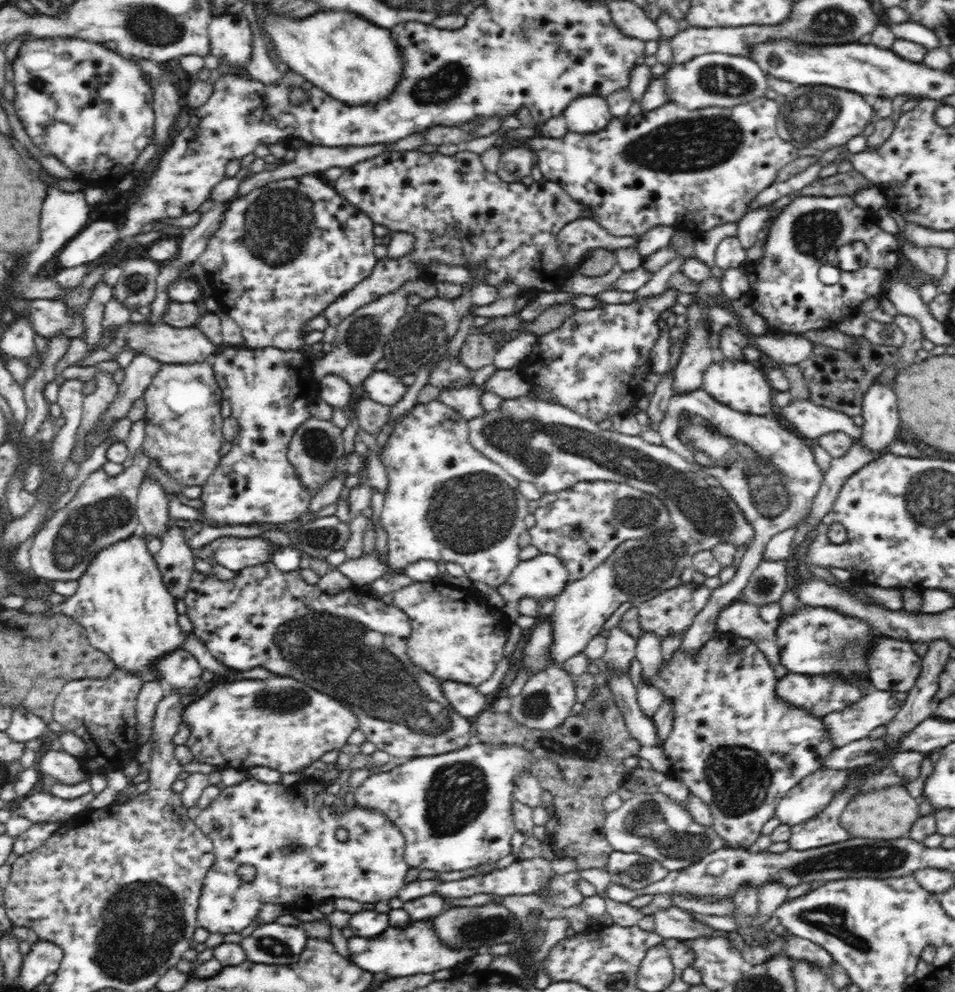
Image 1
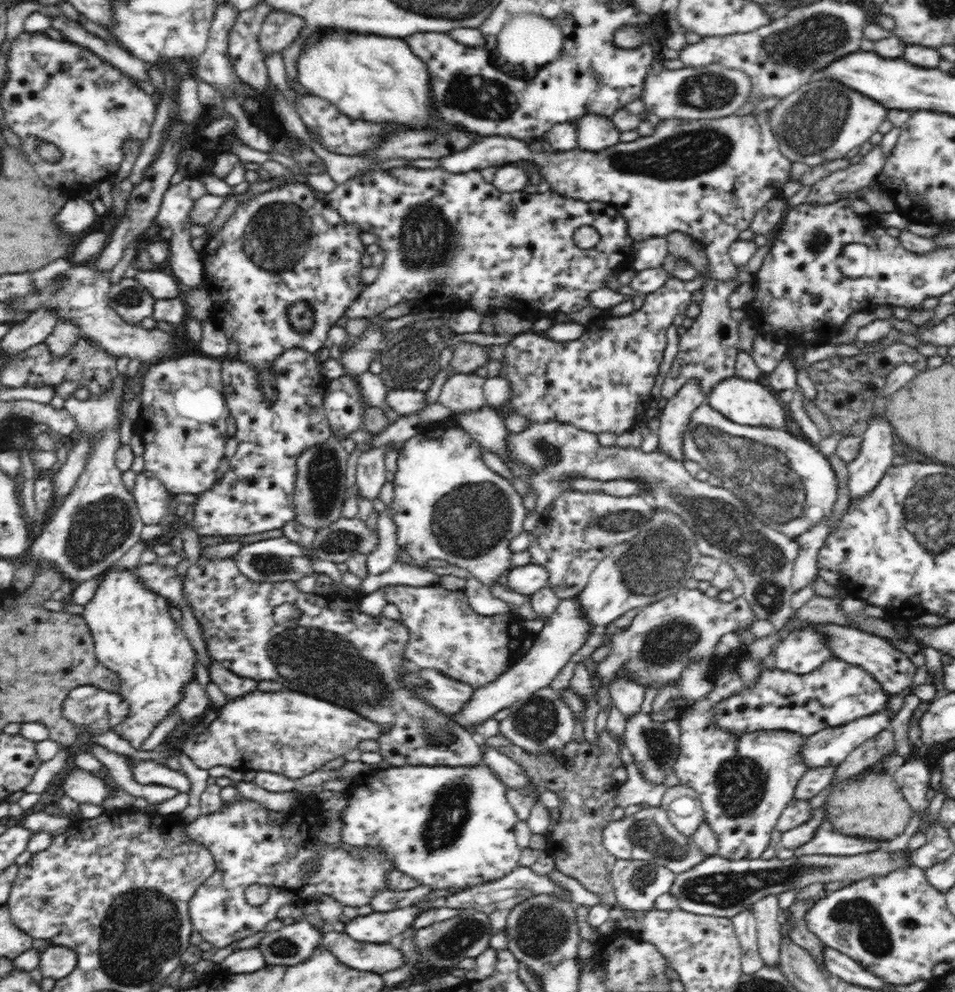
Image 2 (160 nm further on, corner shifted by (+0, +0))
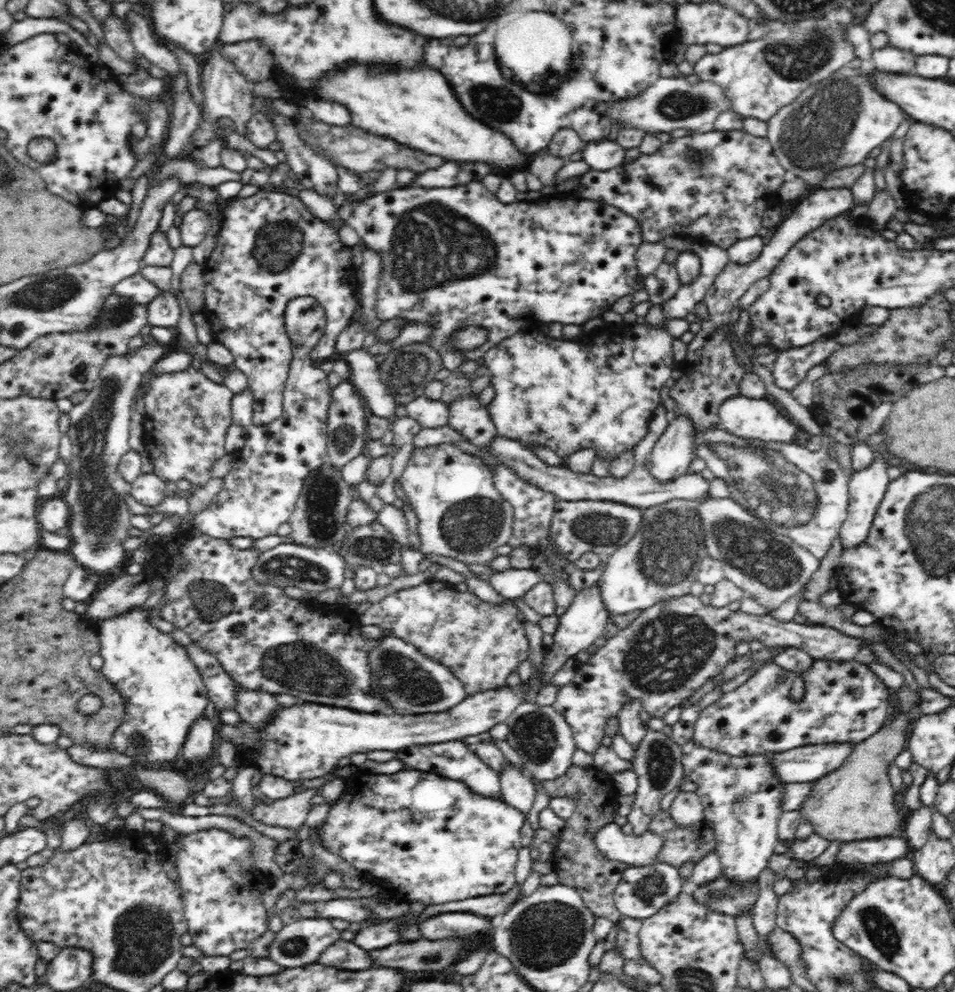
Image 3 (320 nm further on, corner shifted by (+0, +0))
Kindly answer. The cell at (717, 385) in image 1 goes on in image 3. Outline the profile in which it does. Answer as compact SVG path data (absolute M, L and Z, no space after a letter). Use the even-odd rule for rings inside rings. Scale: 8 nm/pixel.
M738 396L723 402L719 411L720 428L730 433L730 435L748 439L751 444L776 442L794 443L796 434L800 428L792 421L784 418L775 406L767 399L756 400Z

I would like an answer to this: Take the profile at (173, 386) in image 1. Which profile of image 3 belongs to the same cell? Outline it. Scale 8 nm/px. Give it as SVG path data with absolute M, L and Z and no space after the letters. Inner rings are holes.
M188 366L180 372L162 372L152 376L143 400L146 404L144 443L153 462L153 474L164 482L187 480L193 488L212 478L212 467L225 456L228 428L233 424L233 393Z

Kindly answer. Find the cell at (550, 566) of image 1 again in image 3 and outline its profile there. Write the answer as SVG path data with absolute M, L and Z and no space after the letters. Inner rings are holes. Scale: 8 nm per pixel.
M508 569L496 571L489 576L489 584L507 599L517 599L524 596L533 586L542 582L540 574L530 569Z

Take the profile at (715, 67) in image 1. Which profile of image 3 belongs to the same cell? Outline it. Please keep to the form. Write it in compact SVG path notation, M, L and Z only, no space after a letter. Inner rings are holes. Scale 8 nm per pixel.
M660 76L641 95L616 102L603 102L595 109L611 122L617 122L621 126L633 126L643 130L645 134L653 135L680 128L698 130L704 124L712 124L721 112L731 110L731 104L724 96L722 87L715 82L700 80L698 83L690 83L684 77L676 79Z

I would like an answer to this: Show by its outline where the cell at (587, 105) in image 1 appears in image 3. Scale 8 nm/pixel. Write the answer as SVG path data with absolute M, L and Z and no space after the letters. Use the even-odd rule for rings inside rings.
M598 140L584 144L583 159L594 170L612 170L624 162L625 149L616 140Z

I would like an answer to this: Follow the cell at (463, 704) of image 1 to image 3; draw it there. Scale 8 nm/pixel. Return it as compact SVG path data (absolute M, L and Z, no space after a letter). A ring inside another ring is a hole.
M383 637L369 652L372 674L372 692L382 692L390 696L385 700L395 712L405 714L428 714L450 710L467 697L464 685L454 677L452 671L436 660L424 655L414 645L401 638Z

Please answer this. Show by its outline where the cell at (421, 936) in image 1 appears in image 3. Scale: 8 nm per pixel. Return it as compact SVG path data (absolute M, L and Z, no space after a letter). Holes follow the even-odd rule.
M342 938L326 948L321 955L320 962L322 966L350 971L363 971L374 967L374 963L370 959L370 952L364 951L354 942L346 942Z

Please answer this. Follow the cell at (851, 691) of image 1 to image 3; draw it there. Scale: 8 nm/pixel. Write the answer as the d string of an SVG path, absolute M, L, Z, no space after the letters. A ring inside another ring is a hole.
M818 660L804 672L796 674L772 663L762 665L736 690L724 693L715 703L702 709L694 725L693 741L704 748L728 756L780 754L808 744L860 744L876 734L887 719L889 689L876 674L858 661ZM797 675L804 681L805 695L799 703L790 701L789 692Z

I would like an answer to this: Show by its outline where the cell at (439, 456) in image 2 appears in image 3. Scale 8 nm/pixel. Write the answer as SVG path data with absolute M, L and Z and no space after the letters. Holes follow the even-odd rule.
M455 444L416 448L410 457L400 477L400 487L419 520L417 529L422 542L419 551L470 564L487 565L490 560L495 559L496 548L508 544L508 540L512 537L514 511L511 504L504 500L494 487L492 470L478 456L462 452Z

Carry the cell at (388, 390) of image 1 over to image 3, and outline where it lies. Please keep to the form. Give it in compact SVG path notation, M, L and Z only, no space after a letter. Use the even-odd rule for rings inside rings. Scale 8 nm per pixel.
M423 395L404 402L408 416L424 428L440 428L449 425L449 406L442 400L426 399Z

